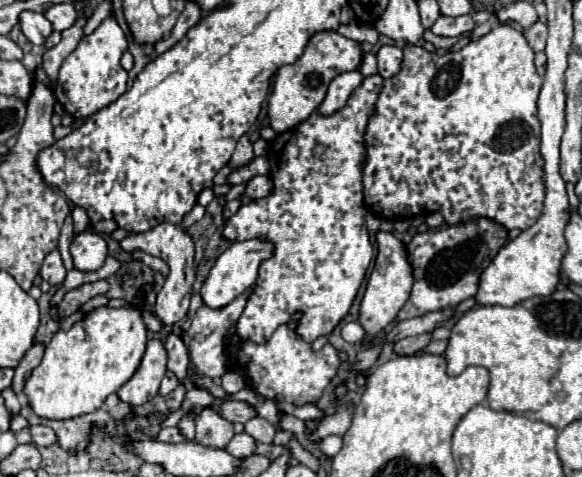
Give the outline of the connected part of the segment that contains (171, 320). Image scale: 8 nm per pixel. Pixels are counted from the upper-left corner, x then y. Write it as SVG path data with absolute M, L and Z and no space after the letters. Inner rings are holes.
M161 222L155 230L143 232L143 234L133 234L121 240L121 248L125 252L133 252L137 248L143 248L143 252L157 256L161 260L165 260L169 264L169 276L163 284L163 288L157 294L157 302L155 302L155 316L165 324L165 326L175 326L179 324L189 310L189 298L191 298L191 286L195 280L195 264L193 264L193 254L195 254L195 246L193 240L187 236L187 232L175 224L169 222Z

